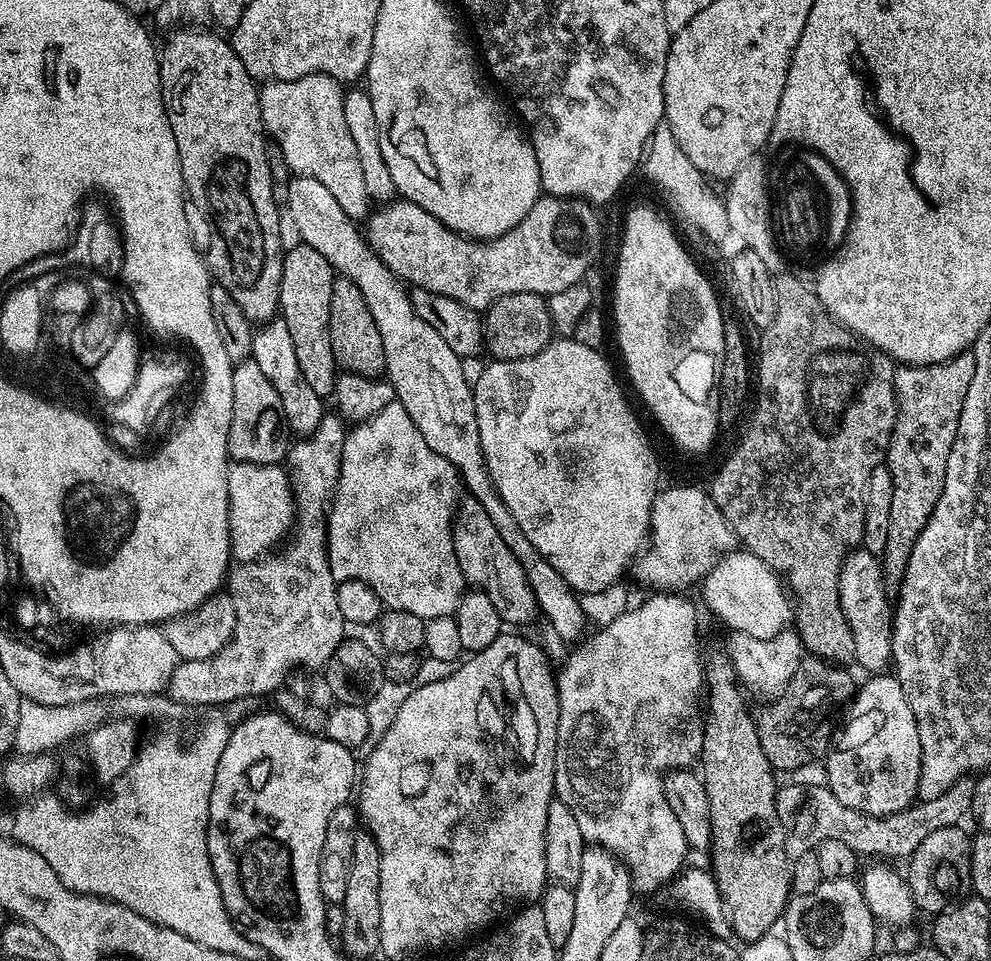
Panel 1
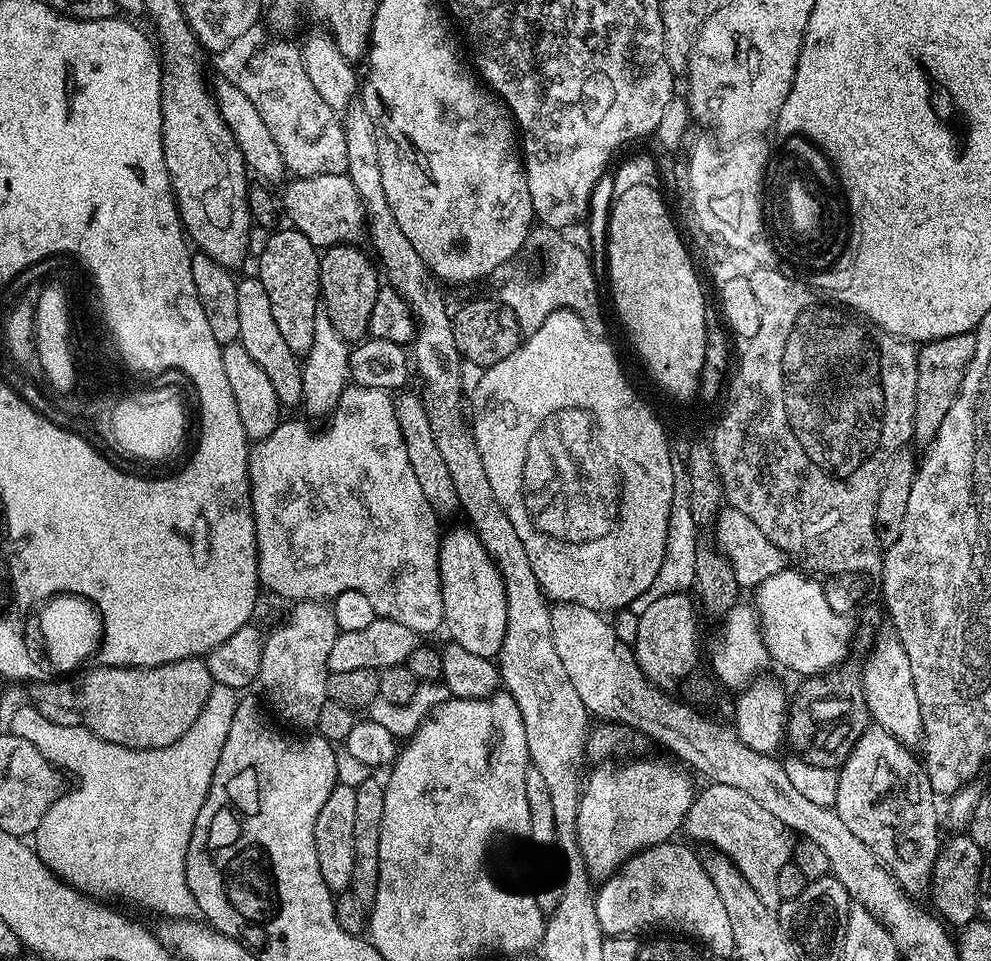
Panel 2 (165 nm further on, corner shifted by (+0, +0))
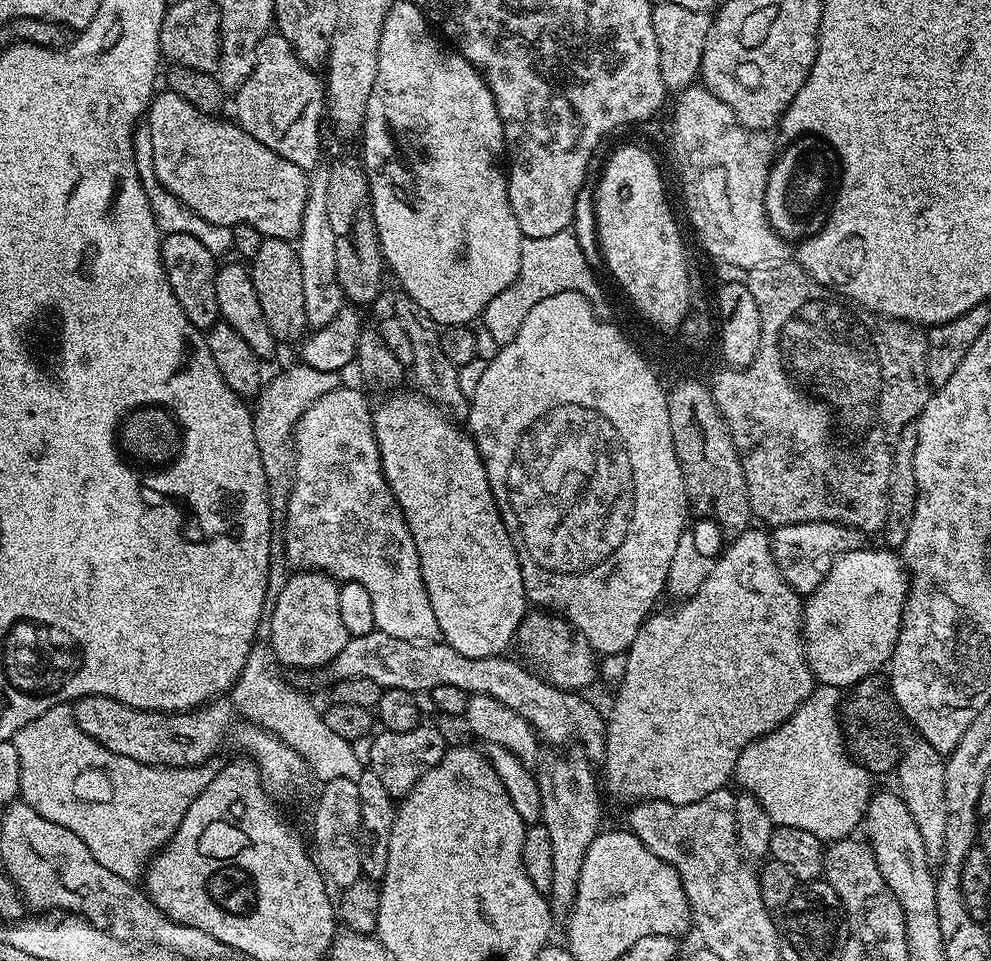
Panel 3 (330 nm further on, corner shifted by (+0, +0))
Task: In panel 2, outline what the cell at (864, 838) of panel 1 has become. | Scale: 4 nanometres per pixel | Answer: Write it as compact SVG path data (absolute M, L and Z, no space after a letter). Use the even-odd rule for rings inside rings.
M714 783L704 787L708 788L701 787L697 791L696 799L686 814L683 835L688 835L692 840L701 840L704 844L713 844L716 847L713 849L719 855L728 857L744 875L746 882L754 886L754 894L758 894L768 908L779 909L782 901L778 894L778 872L793 859L793 833L778 818L774 818L770 810L758 806L746 790Z

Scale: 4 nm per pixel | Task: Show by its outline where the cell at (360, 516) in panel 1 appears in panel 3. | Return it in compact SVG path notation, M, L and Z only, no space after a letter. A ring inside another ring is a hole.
M341 386L330 390L330 394L322 394L322 398L302 414L294 437L292 489L282 525L285 558L293 569L325 572L337 582L349 580L366 586L374 605L376 630L410 641L439 641L440 627L430 606L430 594L426 594L422 582L418 546L414 546L406 518L384 477L372 425L373 411L373 405L368 405L367 398L358 389Z

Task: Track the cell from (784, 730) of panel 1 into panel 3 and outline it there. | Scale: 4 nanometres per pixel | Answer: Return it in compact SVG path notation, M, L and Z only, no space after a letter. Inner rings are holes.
M873 674L862 678L847 689L840 705L840 731L844 734L844 746L848 749L848 755L873 774L891 773L900 763L902 751L902 713L892 697L889 681L882 677L883 675Z

